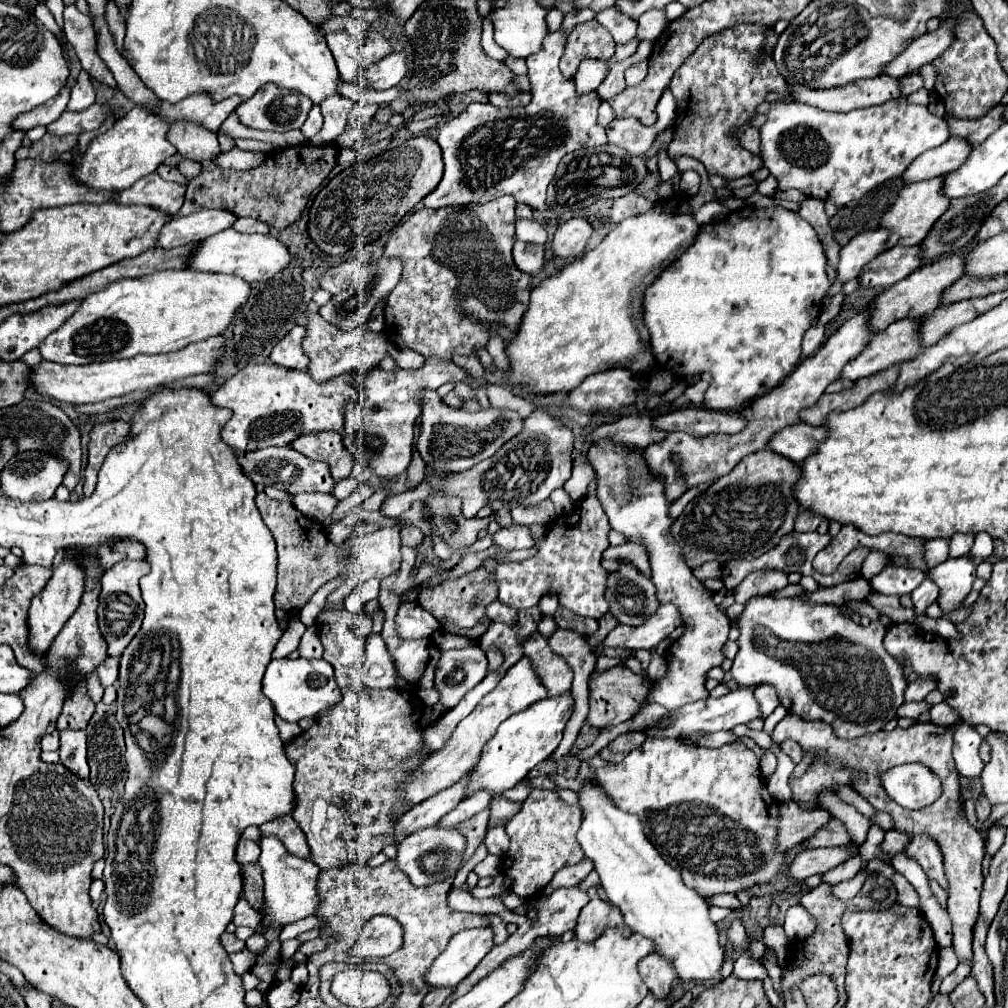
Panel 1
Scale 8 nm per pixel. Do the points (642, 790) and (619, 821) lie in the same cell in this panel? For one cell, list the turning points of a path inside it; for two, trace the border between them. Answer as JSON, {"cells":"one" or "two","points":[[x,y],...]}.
{"cells":"two","points":[[578,792],[582,787],[595,785],[610,796],[612,803],[618,809],[626,813],[638,815],[646,837],[662,856]]}

